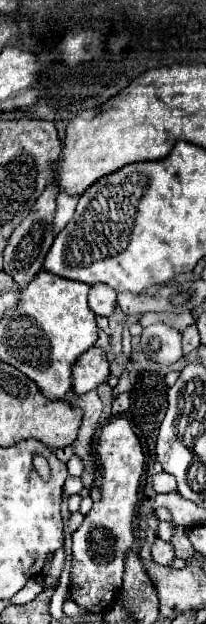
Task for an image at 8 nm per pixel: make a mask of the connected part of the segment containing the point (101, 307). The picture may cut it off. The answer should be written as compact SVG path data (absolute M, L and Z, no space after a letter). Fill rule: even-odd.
M94 283L90 287L88 305L96 315L110 317L116 311L116 293L114 293L114 289L110 289L110 287L102 285L102 283Z

